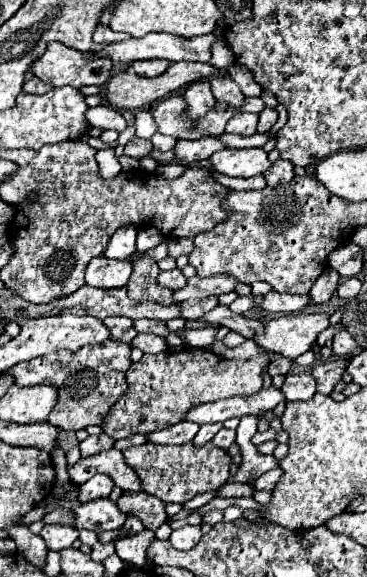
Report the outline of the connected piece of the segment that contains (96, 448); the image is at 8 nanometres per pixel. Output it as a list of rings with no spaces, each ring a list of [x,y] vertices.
[[[106,434],[102,436],[88,436],[84,442],[80,442],[80,454],[82,458],[88,458],[88,456],[94,456],[102,450],[110,450],[114,448],[114,440]]]

